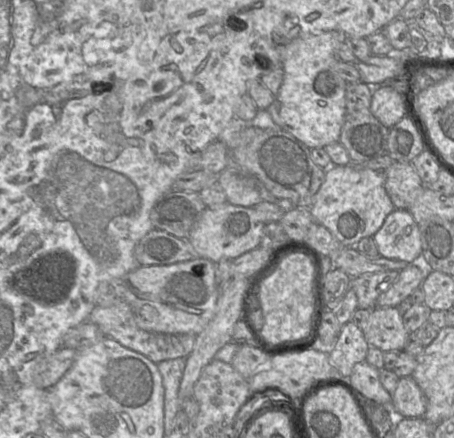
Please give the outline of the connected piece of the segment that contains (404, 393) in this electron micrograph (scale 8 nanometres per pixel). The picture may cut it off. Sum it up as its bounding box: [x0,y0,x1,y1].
[391,375,426,417]

